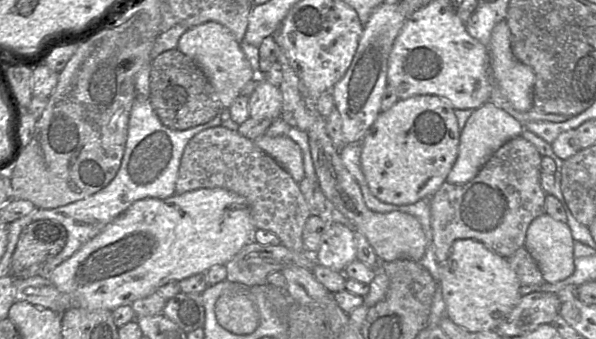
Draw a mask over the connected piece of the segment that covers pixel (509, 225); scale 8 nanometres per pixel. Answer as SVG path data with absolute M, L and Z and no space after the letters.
M517 136L494 152L470 181L464 184L451 184L446 180L430 197L431 228L438 263L449 257L452 244L457 239L474 239L505 258L523 247L530 223L545 213L546 193L541 186L541 161L542 156L536 147L522 136Z

